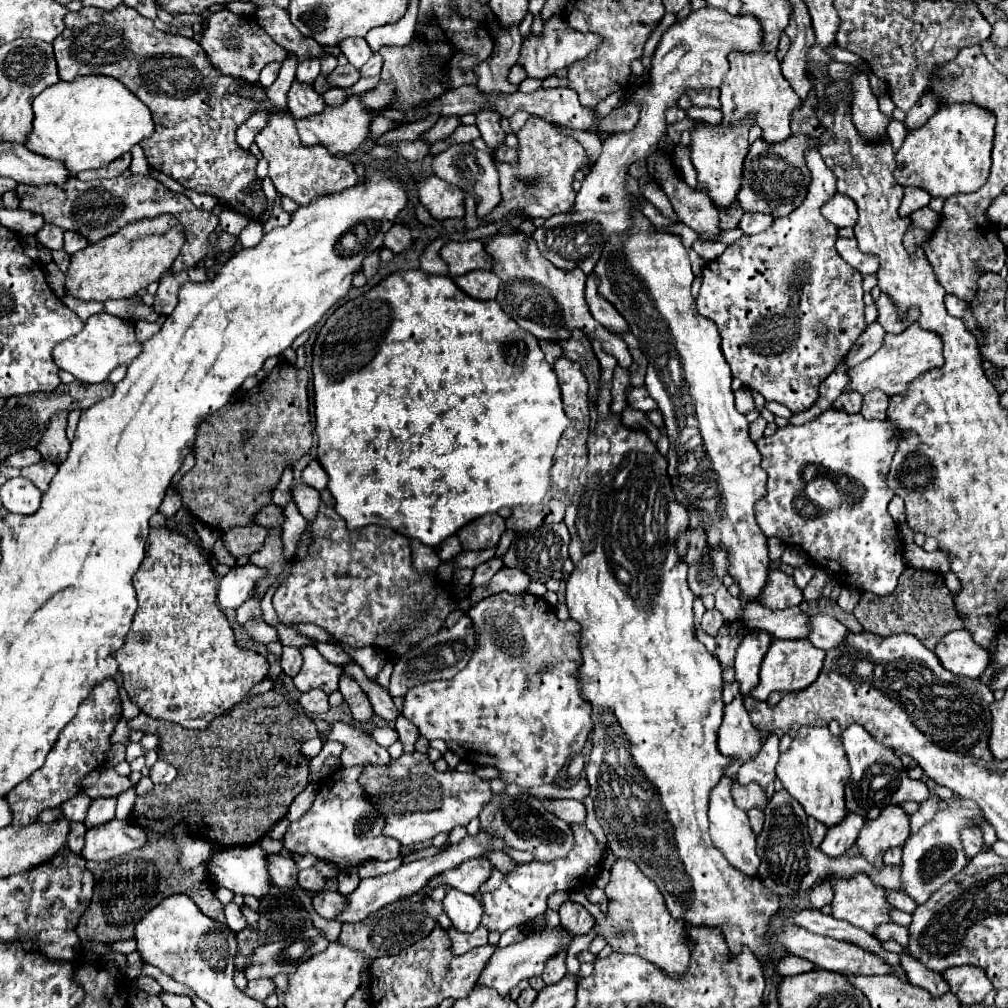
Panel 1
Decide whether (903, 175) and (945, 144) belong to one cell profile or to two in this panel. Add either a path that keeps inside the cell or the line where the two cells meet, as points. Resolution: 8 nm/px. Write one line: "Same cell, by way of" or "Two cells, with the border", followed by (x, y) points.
Same cell, by way of (934, 146)

